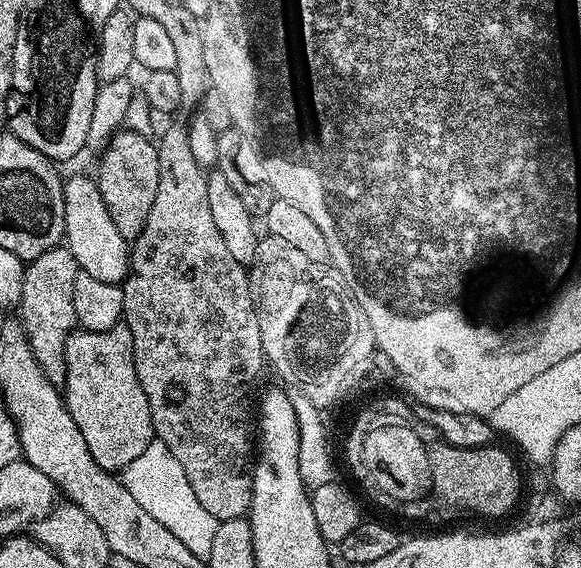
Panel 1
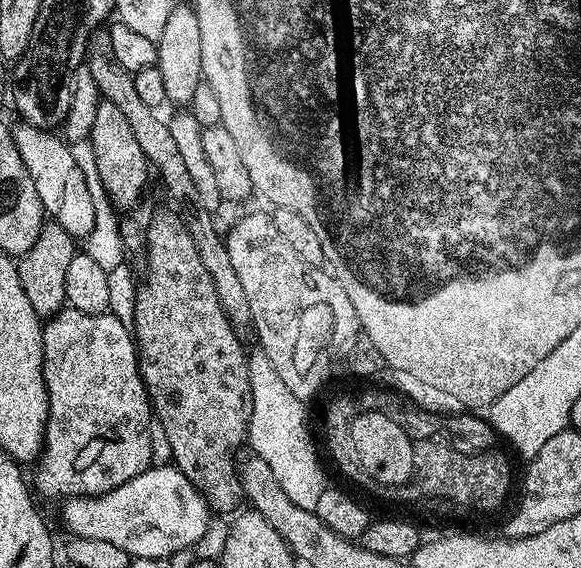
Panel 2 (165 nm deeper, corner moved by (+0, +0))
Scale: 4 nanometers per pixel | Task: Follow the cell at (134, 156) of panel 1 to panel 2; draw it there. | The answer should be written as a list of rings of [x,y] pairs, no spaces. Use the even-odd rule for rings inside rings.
[[[101,99],[98,114],[94,114],[90,141],[97,167],[96,175],[104,187],[110,204],[120,210],[134,207],[144,196],[150,165],[146,154],[142,154],[142,146],[138,146],[138,138],[134,138],[134,130],[130,130],[130,122],[126,122],[122,110],[118,110],[118,106],[114,106],[114,102]]]

